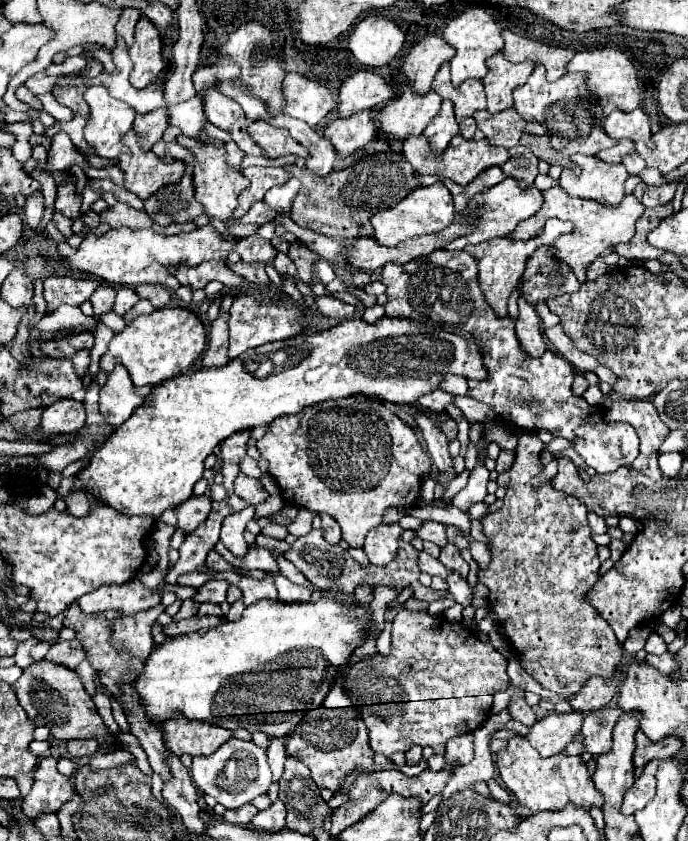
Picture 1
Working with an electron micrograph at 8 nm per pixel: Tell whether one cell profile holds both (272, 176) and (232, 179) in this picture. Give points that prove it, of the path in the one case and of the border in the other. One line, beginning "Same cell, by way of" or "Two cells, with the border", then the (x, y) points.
Two cells, with the border (242, 171), (243, 176), (250, 180), (249, 187)

